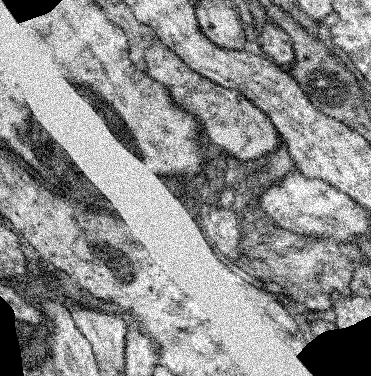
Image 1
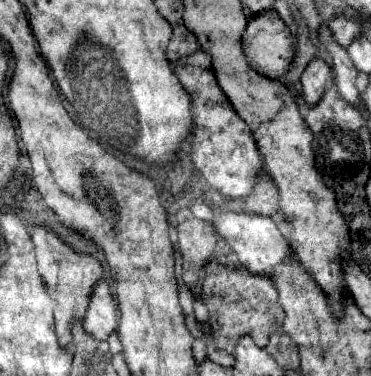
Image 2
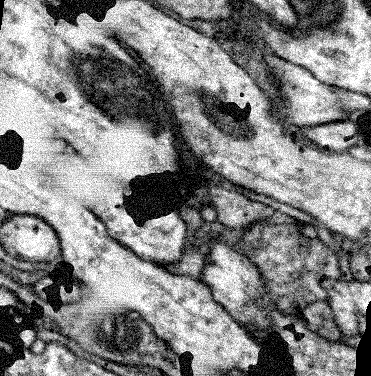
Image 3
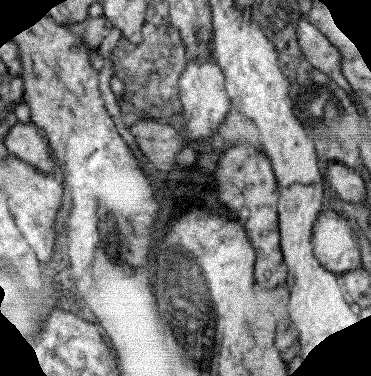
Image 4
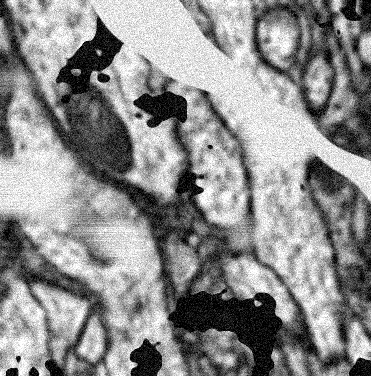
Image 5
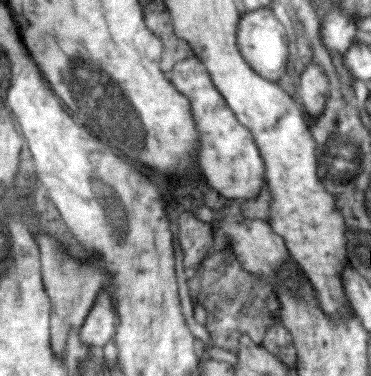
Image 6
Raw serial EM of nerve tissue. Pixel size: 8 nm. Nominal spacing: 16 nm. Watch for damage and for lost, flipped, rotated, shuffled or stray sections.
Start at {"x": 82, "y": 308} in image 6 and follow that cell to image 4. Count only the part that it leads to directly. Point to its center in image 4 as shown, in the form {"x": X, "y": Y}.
{"x": 33, "y": 199}

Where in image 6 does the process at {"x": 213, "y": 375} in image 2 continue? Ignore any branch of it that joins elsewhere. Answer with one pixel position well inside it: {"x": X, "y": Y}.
{"x": 219, "y": 372}

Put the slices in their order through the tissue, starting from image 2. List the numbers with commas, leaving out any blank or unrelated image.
2, 4, 6, 3, 1, 5

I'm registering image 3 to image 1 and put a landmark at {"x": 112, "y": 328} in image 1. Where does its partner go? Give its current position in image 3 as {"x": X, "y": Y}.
{"x": 305, "y": 112}

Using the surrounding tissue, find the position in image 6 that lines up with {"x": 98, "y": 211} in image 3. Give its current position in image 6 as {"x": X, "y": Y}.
{"x": 227, "y": 113}

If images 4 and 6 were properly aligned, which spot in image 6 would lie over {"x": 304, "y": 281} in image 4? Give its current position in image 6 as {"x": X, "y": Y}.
{"x": 208, "y": 37}

